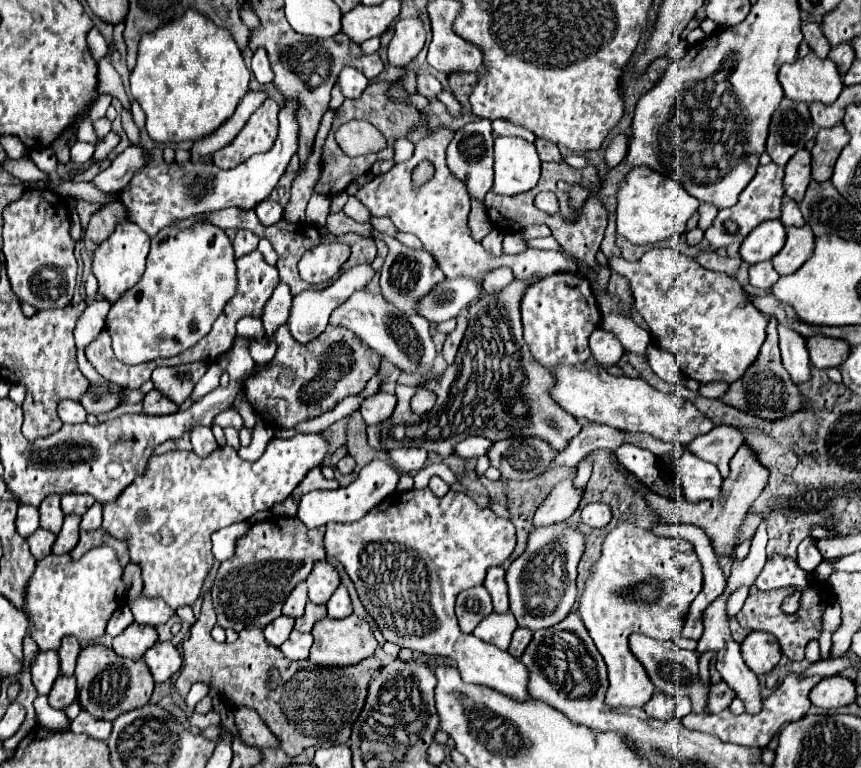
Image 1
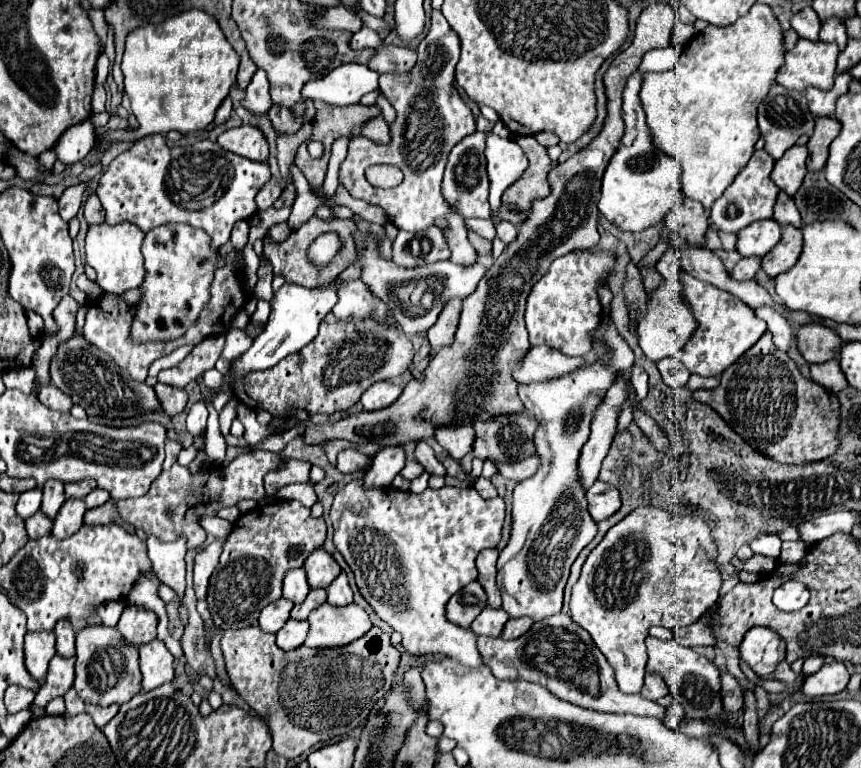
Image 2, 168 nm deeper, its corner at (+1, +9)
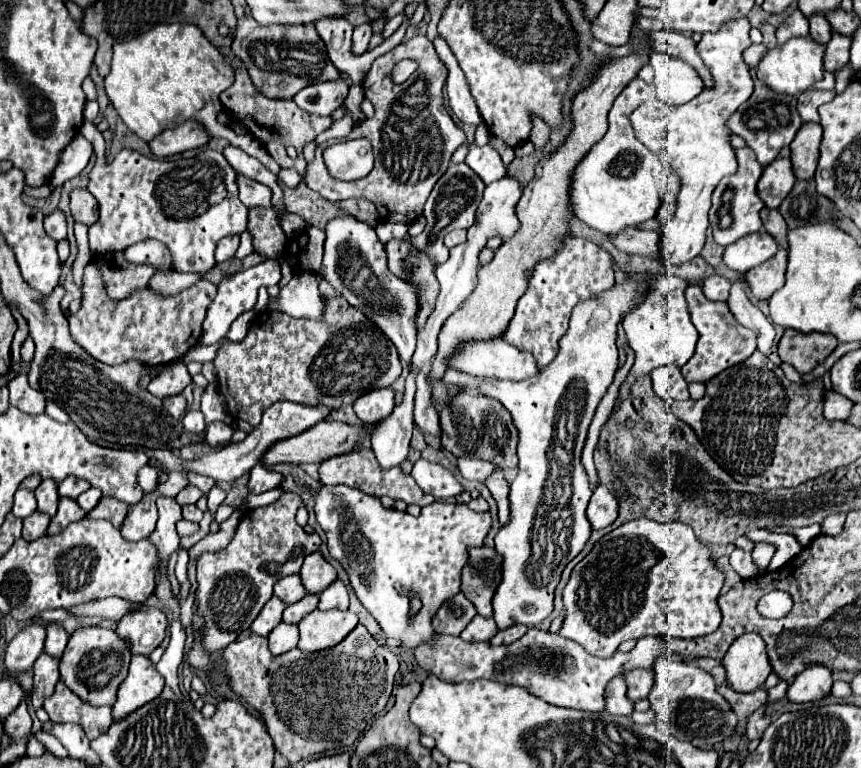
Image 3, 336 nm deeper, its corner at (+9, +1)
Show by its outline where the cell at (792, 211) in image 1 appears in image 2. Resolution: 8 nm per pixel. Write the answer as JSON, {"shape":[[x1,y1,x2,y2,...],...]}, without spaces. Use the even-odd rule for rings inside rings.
{"shape":[[780,191,778,195,778,201,776,201,776,207,774,207,774,219,780,223,780,225,796,225,800,227,800,213,796,209,796,203,792,197,788,197,784,191]]}

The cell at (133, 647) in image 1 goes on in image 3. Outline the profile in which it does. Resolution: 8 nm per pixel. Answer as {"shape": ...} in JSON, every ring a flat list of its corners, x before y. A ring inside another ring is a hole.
{"shape":[[142,605,118,621,116,633,128,643,132,653,150,655,166,637,166,627,168,619,164,611]]}

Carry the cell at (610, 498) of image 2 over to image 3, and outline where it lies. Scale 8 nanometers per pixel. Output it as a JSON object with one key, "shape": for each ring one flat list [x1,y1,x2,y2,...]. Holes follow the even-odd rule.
{"shape":[[598,485,592,493,590,505,588,505,588,519,592,523,592,529,604,529,612,525,618,517,618,499,616,495,606,487]]}

